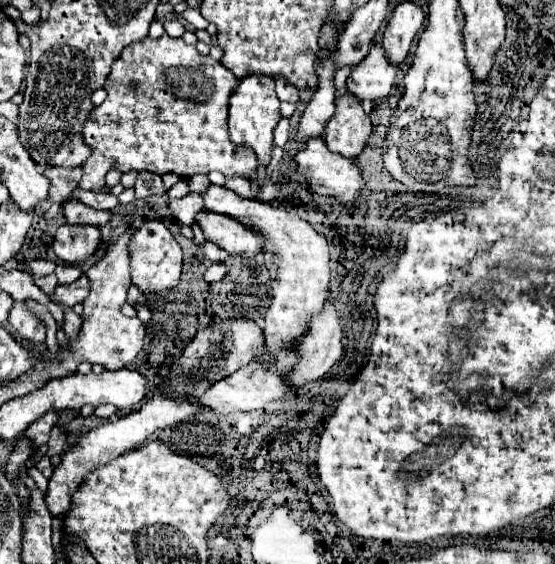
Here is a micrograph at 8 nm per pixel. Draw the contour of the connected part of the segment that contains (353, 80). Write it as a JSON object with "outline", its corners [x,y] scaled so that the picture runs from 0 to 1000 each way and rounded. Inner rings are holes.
{"outline":[[[679,80],[668,83],[665,98],[636,122],[625,140],[625,161],[647,179],[686,179],[708,158],[715,122],[701,115],[694,90]]]}

